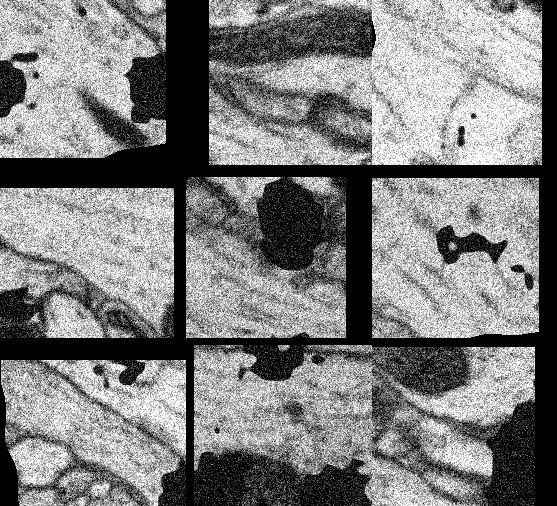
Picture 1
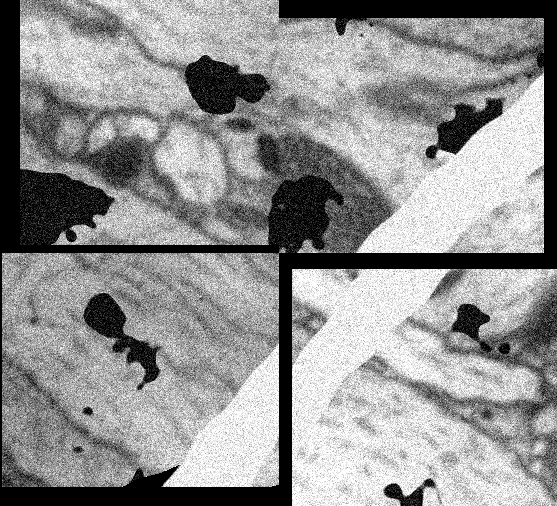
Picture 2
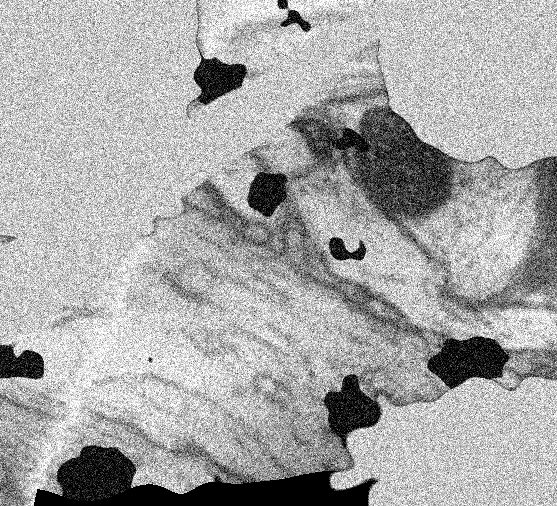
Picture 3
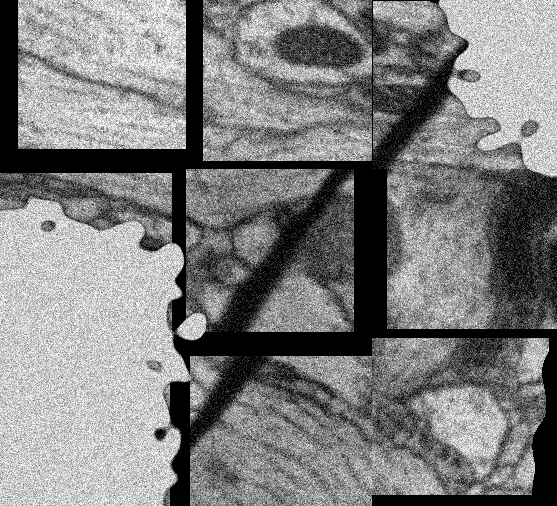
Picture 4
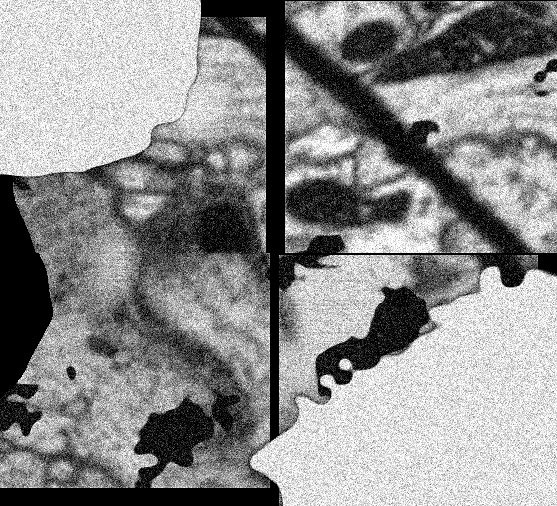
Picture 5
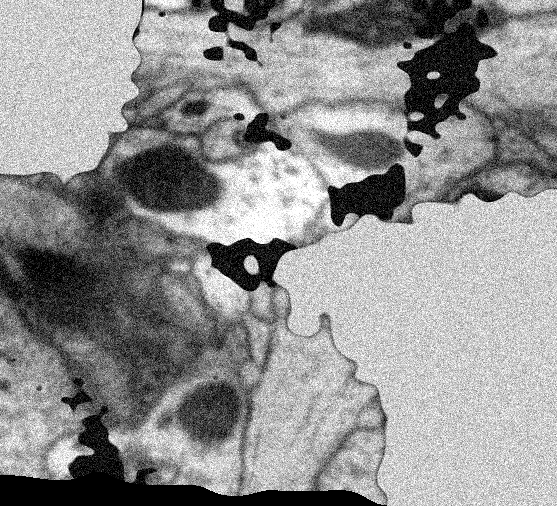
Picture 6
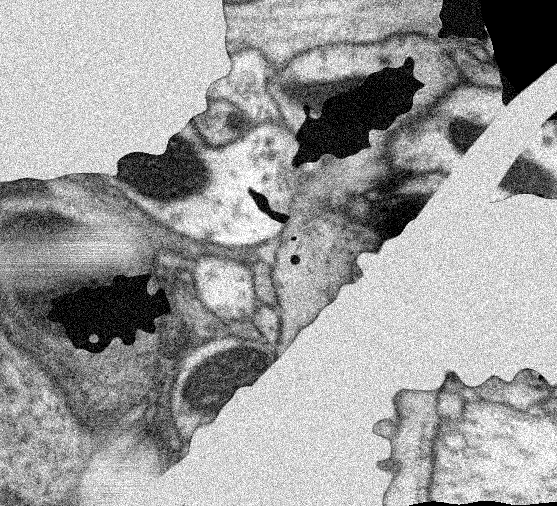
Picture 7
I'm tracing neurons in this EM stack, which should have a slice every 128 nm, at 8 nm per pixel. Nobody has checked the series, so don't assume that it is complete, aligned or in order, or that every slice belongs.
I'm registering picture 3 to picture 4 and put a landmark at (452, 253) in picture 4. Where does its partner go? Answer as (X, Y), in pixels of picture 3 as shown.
(482, 195)

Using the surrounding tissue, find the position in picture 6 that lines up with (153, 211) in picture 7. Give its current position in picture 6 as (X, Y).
(153, 224)

